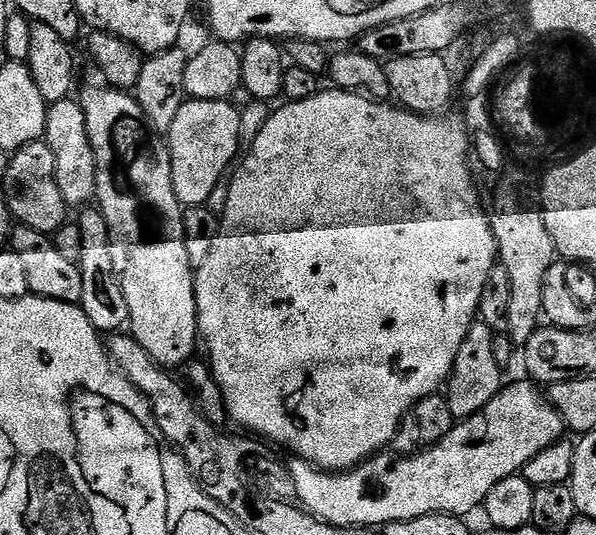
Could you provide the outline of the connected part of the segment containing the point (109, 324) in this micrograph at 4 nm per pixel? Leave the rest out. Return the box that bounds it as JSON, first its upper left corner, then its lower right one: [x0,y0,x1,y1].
[76,208,130,331]

